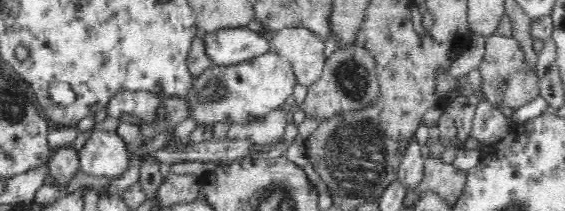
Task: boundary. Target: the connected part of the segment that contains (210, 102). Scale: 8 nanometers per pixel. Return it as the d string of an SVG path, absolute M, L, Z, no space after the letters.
M275 51L266 53L265 56L255 57L254 60L241 62L233 65L216 65L210 62L201 73L193 75L188 82L184 93L177 94L176 99L183 104L183 111L187 112L185 117L193 119L196 127L211 128L217 123L227 123L227 125L247 125L255 121L264 120L269 113L281 109L281 105L290 102L293 96L293 89L298 81L292 68L291 62L284 56L280 56Z

